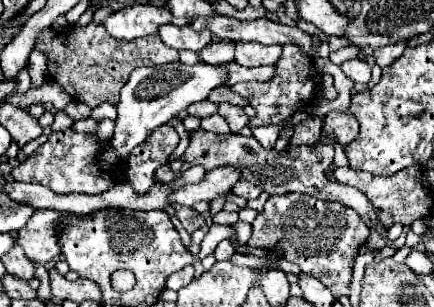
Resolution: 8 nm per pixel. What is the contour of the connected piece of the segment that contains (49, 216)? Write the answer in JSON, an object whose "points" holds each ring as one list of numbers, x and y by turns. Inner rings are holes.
{"points":[[36,211,26,227,18,231,18,245,24,249,28,259,38,265,46,265,54,257,60,255,60,247,56,243,56,229,54,223,60,223,60,211]]}

